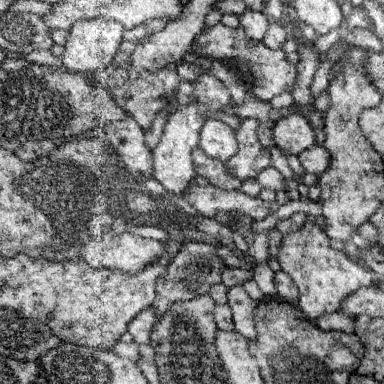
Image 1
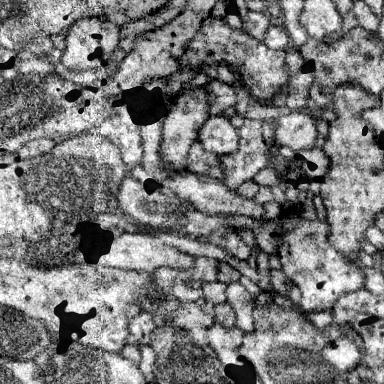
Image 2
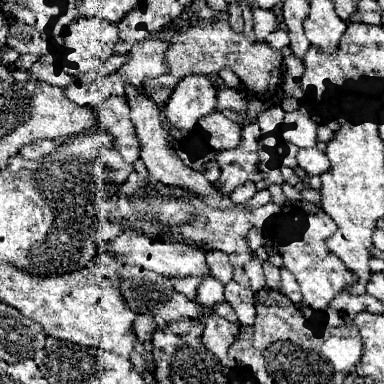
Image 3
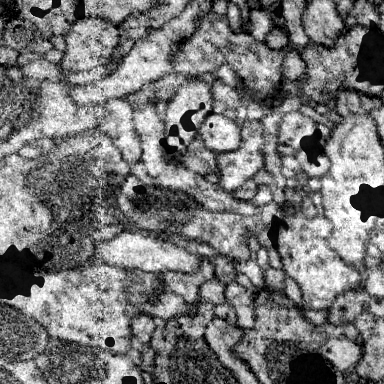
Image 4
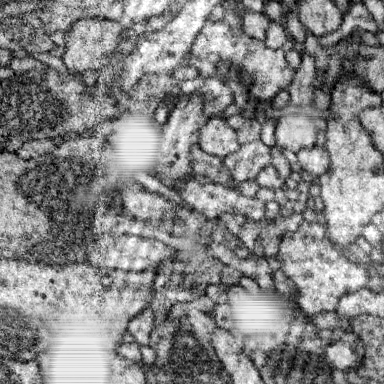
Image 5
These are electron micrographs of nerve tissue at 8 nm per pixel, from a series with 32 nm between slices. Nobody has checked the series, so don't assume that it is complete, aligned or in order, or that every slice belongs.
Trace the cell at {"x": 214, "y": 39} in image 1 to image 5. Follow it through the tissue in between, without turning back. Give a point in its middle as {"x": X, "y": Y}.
{"x": 265, "y": 72}

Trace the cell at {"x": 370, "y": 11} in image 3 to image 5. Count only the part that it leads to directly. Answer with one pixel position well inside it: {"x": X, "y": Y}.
{"x": 358, "y": 19}

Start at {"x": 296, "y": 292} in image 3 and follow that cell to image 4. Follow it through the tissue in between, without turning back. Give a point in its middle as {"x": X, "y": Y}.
{"x": 293, "y": 292}

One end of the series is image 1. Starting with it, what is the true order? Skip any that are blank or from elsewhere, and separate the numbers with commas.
1, 5, 2, 4, 3

